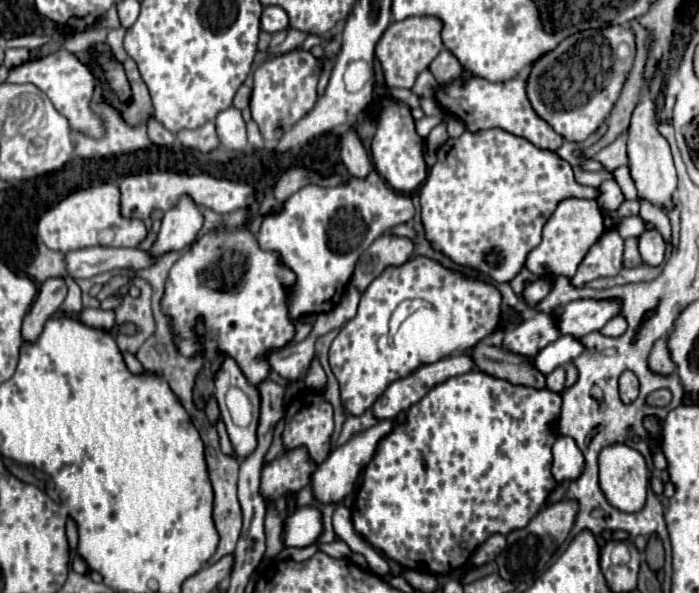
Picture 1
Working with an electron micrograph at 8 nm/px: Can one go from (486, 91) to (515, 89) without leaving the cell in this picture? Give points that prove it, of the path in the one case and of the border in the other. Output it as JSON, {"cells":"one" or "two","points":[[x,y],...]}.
{"cells":"one","points":[[497,93]]}

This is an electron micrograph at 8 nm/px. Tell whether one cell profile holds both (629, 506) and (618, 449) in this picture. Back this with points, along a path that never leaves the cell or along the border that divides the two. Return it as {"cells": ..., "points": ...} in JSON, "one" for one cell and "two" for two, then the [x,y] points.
{"cells":"one","points":[[620,502],[607,480]]}

